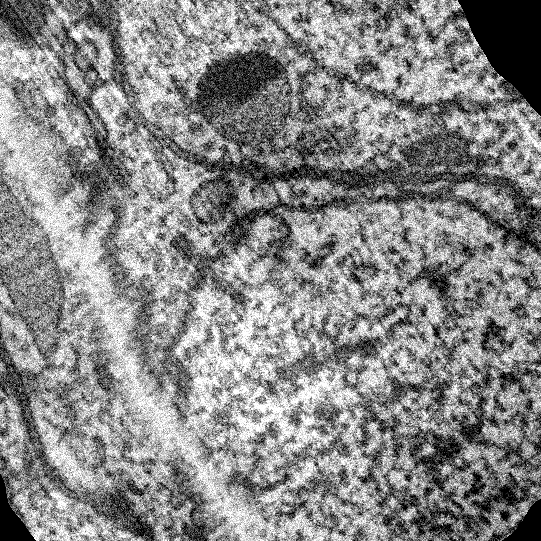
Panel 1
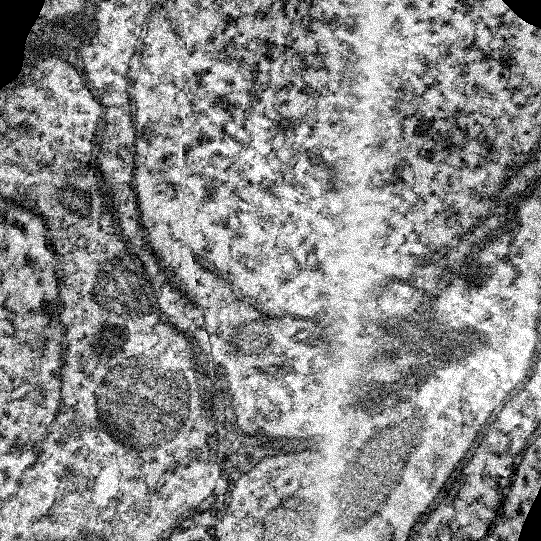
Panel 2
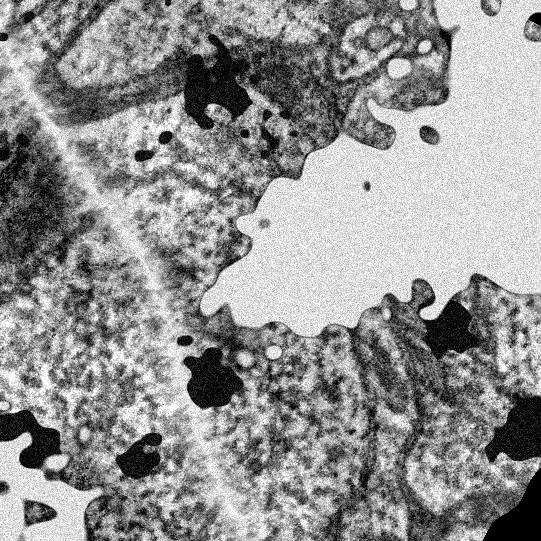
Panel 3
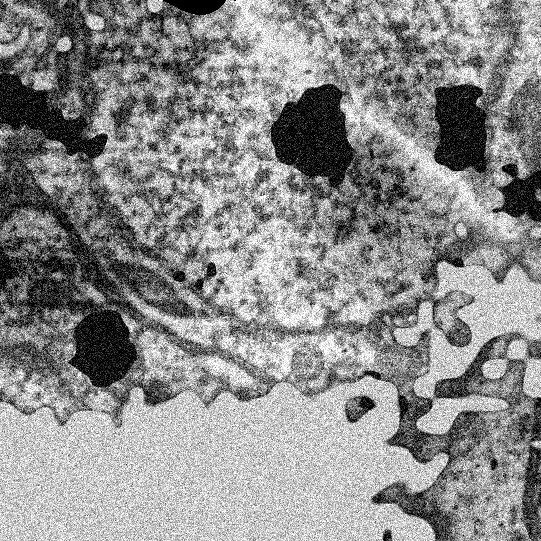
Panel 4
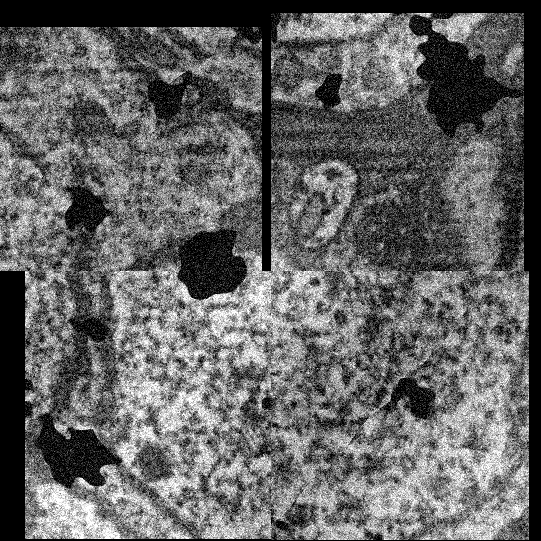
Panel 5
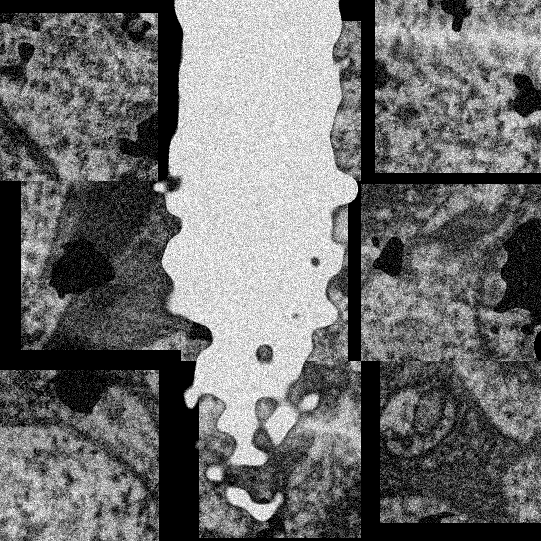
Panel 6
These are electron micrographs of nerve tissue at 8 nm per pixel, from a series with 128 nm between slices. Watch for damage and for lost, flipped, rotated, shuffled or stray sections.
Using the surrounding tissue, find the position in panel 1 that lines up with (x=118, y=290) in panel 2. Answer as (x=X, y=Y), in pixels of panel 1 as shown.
(x=354, y=134)

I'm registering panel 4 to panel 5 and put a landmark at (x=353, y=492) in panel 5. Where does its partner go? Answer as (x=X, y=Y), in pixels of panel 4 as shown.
(x=367, y=254)

